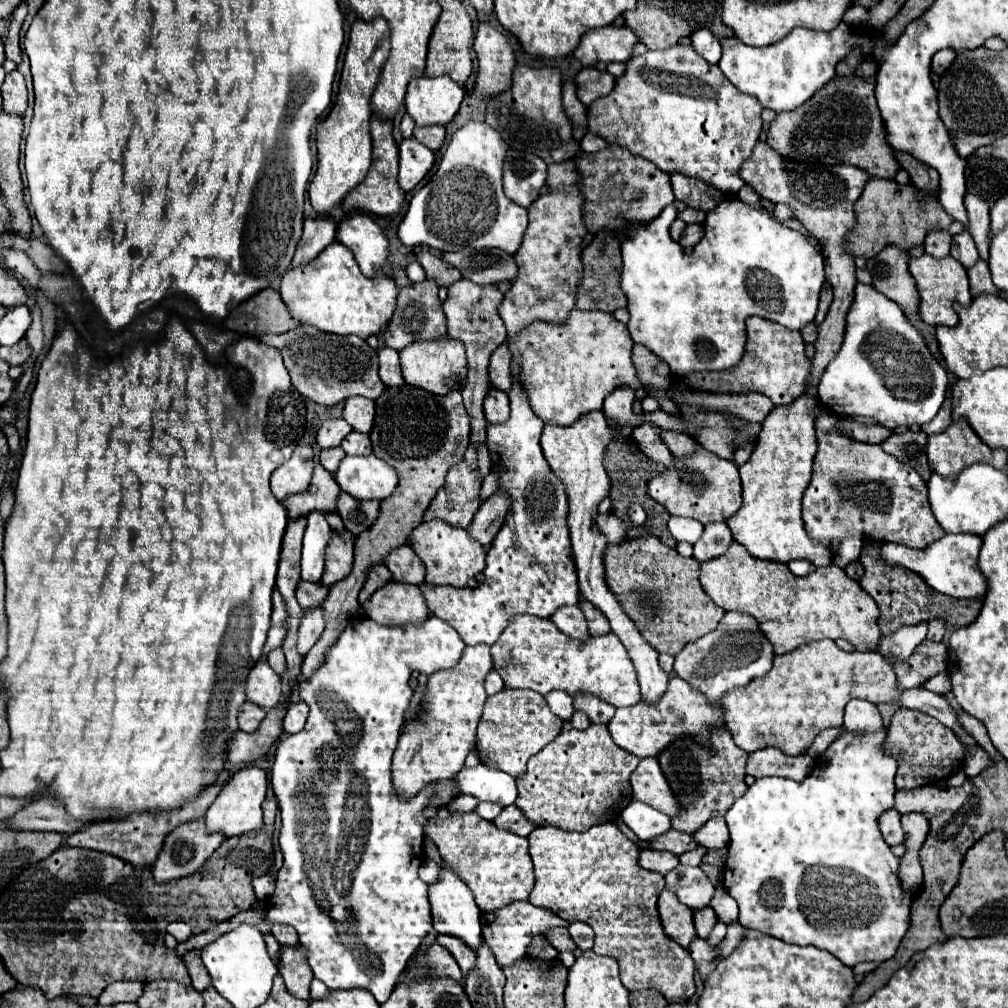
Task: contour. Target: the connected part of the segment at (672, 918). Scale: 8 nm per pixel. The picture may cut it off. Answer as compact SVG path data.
M663 889L659 895L659 915L661 915L665 933L687 949L693 937L697 935L693 927L693 911L687 905L683 905L675 897L675 893L671 893L669 889Z

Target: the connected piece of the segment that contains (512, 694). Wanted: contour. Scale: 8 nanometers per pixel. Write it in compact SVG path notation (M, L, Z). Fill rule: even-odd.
M503 689L491 695L483 709L483 721L477 729L477 753L481 763L497 767L513 777L525 773L525 763L563 731L563 719L553 715L543 699L533 689Z

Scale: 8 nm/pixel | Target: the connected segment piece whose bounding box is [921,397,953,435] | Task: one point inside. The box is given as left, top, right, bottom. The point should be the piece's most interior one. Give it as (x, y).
(943, 420)

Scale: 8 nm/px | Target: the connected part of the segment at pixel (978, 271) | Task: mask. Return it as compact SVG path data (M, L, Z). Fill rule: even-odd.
M979 259L973 267L967 269L967 275L969 275L969 285L971 285L971 295L977 295L977 293L997 295L999 293L999 289L991 281L989 265L985 261Z

